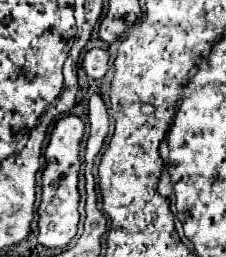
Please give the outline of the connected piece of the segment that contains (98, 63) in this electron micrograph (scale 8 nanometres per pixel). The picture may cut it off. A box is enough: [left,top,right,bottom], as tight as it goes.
[82,48,108,78]

